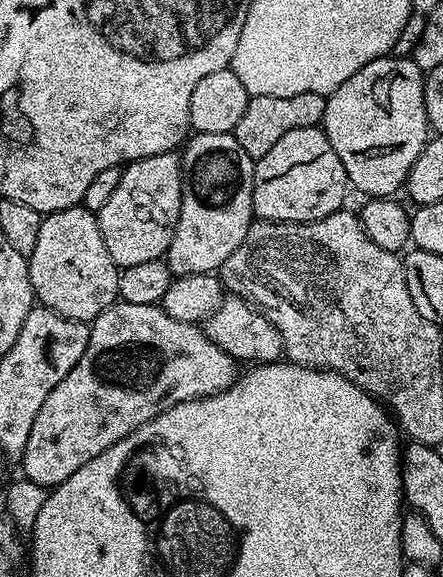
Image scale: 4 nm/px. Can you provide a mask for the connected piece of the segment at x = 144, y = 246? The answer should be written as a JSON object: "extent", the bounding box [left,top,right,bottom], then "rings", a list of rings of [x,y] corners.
{"extent":[98,154,182,268],"rings":[[[159,154],[146,156],[137,162],[127,163],[121,169],[118,188],[102,204],[98,211],[102,240],[106,240],[106,252],[110,252],[110,260],[114,260],[117,268],[130,264],[143,264],[145,260],[158,260],[167,255],[172,237],[176,235],[178,212],[182,208],[182,176],[180,175],[180,154]]]}

